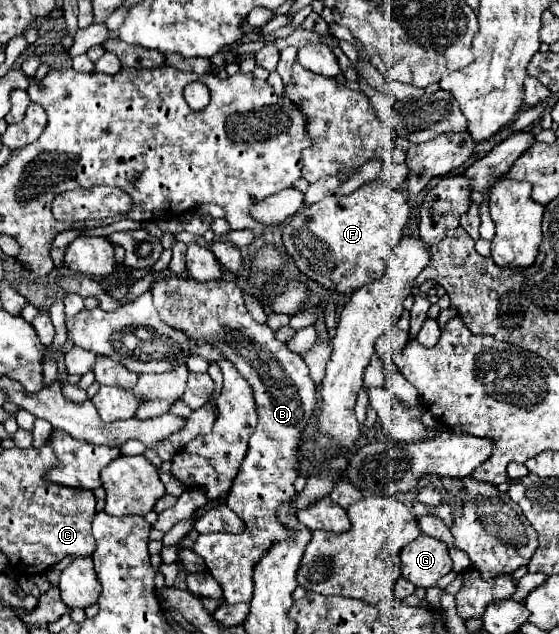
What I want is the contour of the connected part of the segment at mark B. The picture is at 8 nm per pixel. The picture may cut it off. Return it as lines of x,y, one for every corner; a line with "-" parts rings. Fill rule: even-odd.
169,276
157,280
151,294
165,324
185,330
189,336
203,338
211,346
219,348
251,384
255,394
259,422
249,440
249,452
225,500
227,506
245,522
245,530
239,534
199,534
191,548
205,560
211,576
219,582
227,604
251,602
253,566
271,544
289,536
289,532
279,524
275,512
281,504
297,496
293,486
299,476
295,468
297,442
317,406
315,384
311,382
303,358
289,352
287,346
275,338
275,332
269,326
257,324
251,318
243,302
243,292
235,282
197,282
193,278

